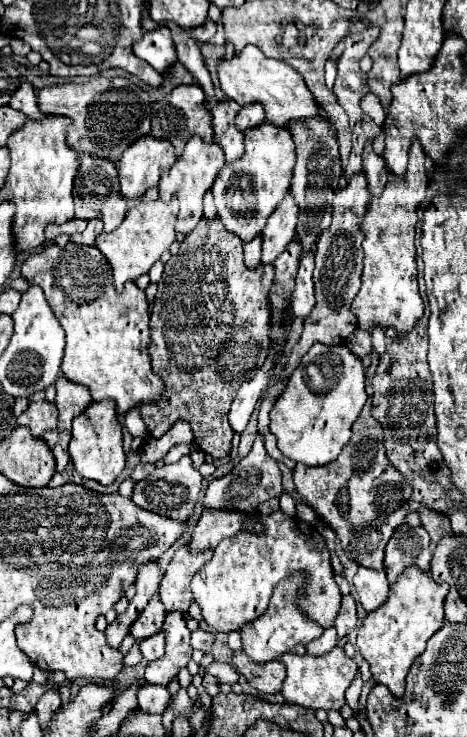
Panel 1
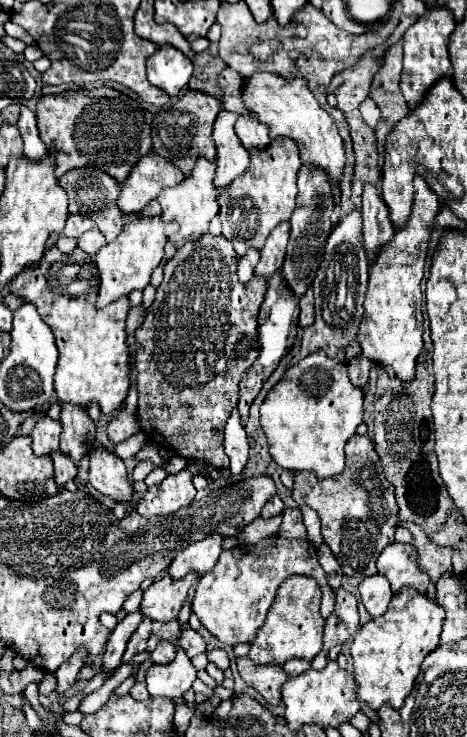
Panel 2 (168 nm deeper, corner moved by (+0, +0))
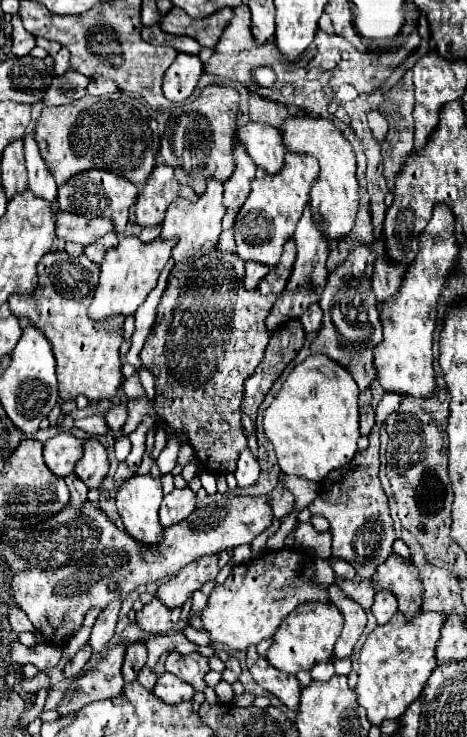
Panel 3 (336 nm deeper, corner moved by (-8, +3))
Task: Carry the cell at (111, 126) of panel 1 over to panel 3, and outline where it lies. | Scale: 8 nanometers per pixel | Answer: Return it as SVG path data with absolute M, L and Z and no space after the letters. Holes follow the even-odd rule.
M125 93L103 97L85 95L65 107L43 107L35 125L35 141L57 185L63 185L81 171L105 169L141 187L157 163L159 129L149 107L139 97Z

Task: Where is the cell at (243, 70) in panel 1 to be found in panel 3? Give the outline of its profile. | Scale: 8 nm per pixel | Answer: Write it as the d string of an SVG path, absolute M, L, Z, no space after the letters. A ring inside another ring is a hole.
M297 115L285 119L283 125L283 141L285 149L291 153L305 153L313 155L319 161L319 179L311 189L311 215L317 223L321 223L321 235L327 243L339 243L341 239L349 237L355 215L359 207L359 193L357 193L357 177L355 177L355 153L351 143L343 137L339 129L329 119Z

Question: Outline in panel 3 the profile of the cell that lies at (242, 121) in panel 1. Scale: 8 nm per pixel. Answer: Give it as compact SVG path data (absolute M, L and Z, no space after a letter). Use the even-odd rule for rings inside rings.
M249 123L245 127L239 127L237 131L239 141L245 145L249 157L255 161L255 165L271 175L279 173L283 167L283 139L277 129L271 125L259 125Z

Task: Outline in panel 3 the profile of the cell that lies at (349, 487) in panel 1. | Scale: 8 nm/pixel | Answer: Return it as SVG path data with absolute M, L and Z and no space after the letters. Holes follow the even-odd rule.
M385 392L376 410L375 425L369 435L369 447L353 457L353 461L335 473L331 473L319 487L319 495L311 501L309 511L323 515L329 521L333 533L331 555L353 565L361 579L371 579L377 567L391 555L395 541L393 519L389 517L387 495L379 483L380 469L380 428L391 413L397 413L402 396Z

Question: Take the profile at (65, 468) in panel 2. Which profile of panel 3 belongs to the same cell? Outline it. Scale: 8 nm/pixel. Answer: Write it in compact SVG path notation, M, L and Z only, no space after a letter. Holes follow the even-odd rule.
M69 475L69 477L65 479L65 483L67 483L69 491L71 491L71 501L69 501L69 505L81 507L81 505L87 501L87 493L89 493L87 485L85 485L85 483L81 483L75 475Z

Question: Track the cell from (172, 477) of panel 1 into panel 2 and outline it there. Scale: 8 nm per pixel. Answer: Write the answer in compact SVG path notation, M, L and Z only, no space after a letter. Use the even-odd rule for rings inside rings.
M183 468L177 474L169 474L159 486L147 488L137 504L141 516L165 516L173 514L183 506L189 506L195 498L195 486L191 482L193 474L189 468Z

